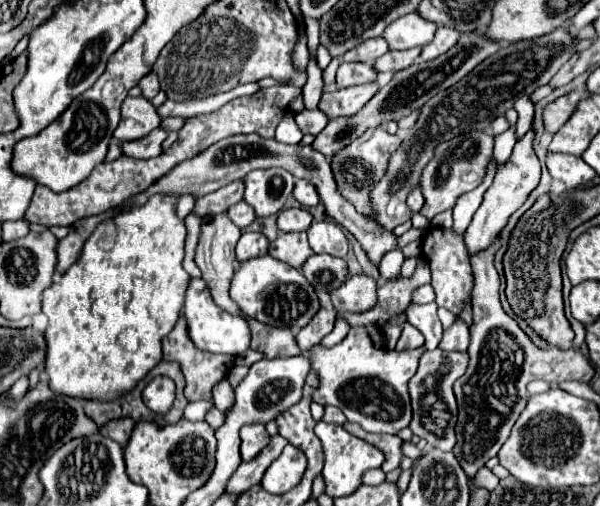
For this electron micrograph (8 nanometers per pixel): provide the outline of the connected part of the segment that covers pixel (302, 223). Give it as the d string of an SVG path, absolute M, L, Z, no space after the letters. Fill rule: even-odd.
M283 209L277 217L277 229L283 233L305 231L311 225L313 217L305 209Z

